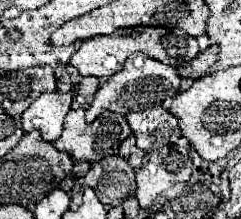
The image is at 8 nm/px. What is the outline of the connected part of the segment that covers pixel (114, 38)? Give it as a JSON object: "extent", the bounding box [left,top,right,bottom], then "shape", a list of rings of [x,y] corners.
{"extent":[71,26,199,78],"shape":[[[139,26],[139,28],[125,28],[125,30],[115,30],[109,36],[101,38],[91,38],[89,42],[83,42],[81,48],[73,54],[71,64],[79,70],[81,76],[95,76],[95,78],[107,78],[119,72],[125,64],[125,60],[135,54],[143,52],[149,58],[155,58],[163,64],[181,68],[189,60],[193,60],[199,54],[197,40],[181,30],[169,30],[169,28],[151,28],[151,26]]]}

